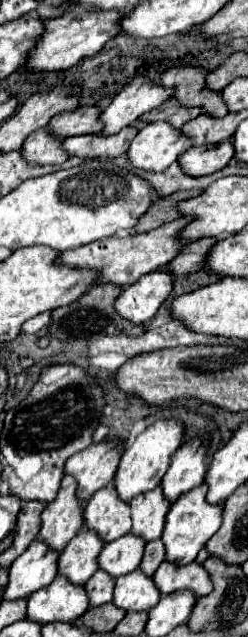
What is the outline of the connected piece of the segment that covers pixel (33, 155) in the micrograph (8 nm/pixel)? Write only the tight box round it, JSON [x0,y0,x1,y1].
[23,129,69,165]

